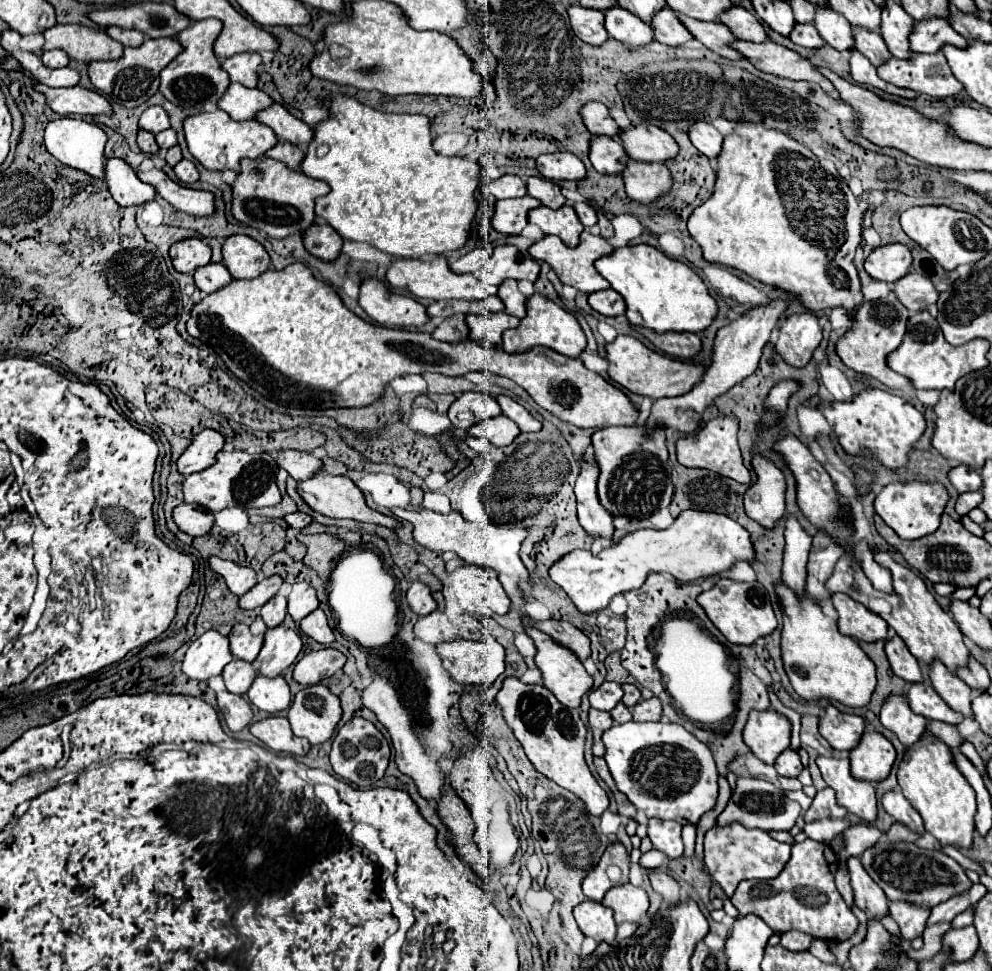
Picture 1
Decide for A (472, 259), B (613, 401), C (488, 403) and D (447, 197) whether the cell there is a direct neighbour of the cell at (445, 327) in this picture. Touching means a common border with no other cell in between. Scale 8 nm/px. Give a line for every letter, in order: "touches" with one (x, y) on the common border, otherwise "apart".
A: apart
B: touches (448, 341)
C: apart
D: apart

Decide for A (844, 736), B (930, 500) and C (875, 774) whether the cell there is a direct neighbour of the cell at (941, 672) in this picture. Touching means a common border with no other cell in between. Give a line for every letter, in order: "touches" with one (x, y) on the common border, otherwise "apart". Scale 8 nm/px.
A: apart
B: apart
C: apart

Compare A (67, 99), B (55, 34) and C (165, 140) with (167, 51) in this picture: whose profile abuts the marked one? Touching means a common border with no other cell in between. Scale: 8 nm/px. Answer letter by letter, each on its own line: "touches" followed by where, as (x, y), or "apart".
A: touches (103, 95)
B: touches (108, 60)
C: apart

